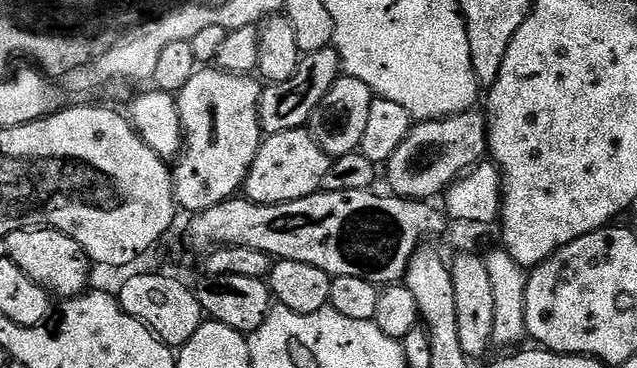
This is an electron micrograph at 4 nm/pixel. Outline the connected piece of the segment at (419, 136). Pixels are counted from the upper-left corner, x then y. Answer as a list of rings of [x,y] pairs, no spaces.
[[[475,109],[472,111],[465,111],[463,115],[454,115],[450,119],[428,119],[419,122],[417,125],[411,126],[408,137],[404,141],[404,145],[400,145],[400,149],[396,149],[396,153],[392,153],[389,163],[385,164],[384,167],[384,179],[390,182],[389,190],[393,194],[403,199],[417,199],[419,201],[430,201],[433,200],[433,195],[441,196],[445,192],[446,188],[451,187],[452,184],[460,178],[461,175],[465,175],[467,171],[472,167],[478,166],[479,163],[483,162],[488,155],[488,119],[481,110]]]

